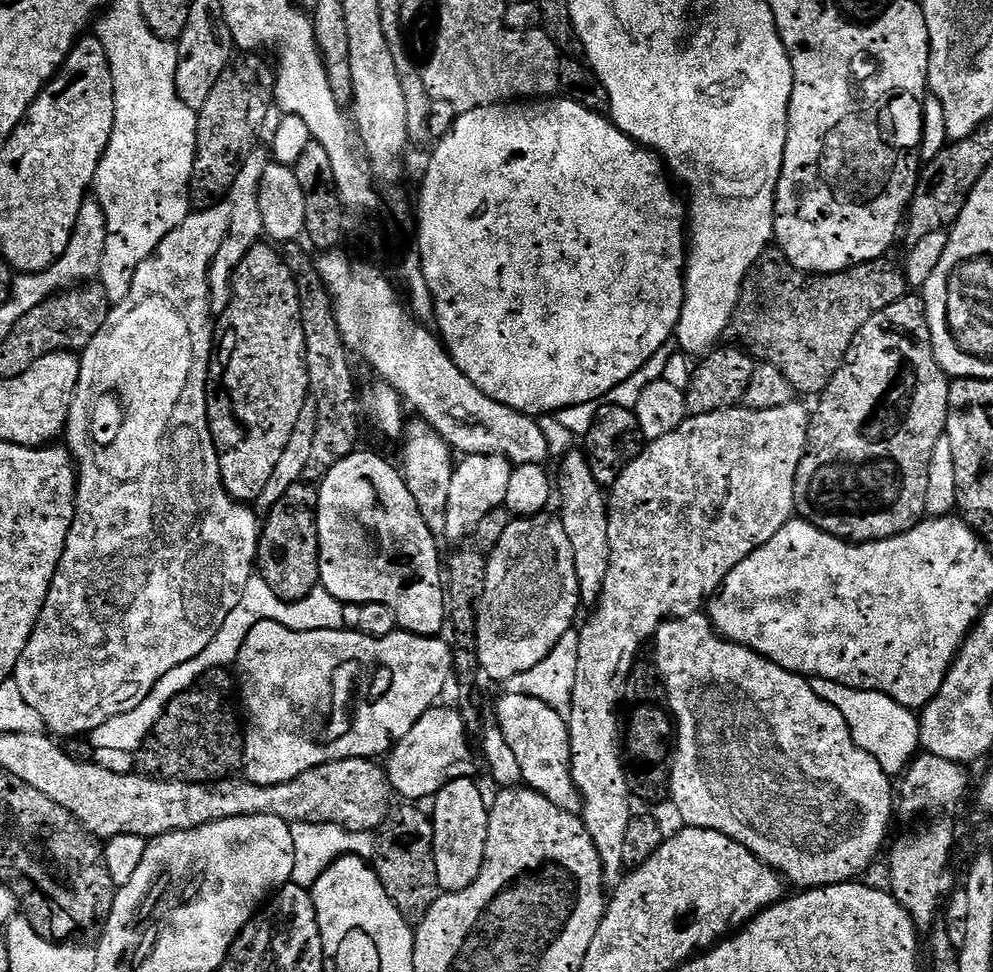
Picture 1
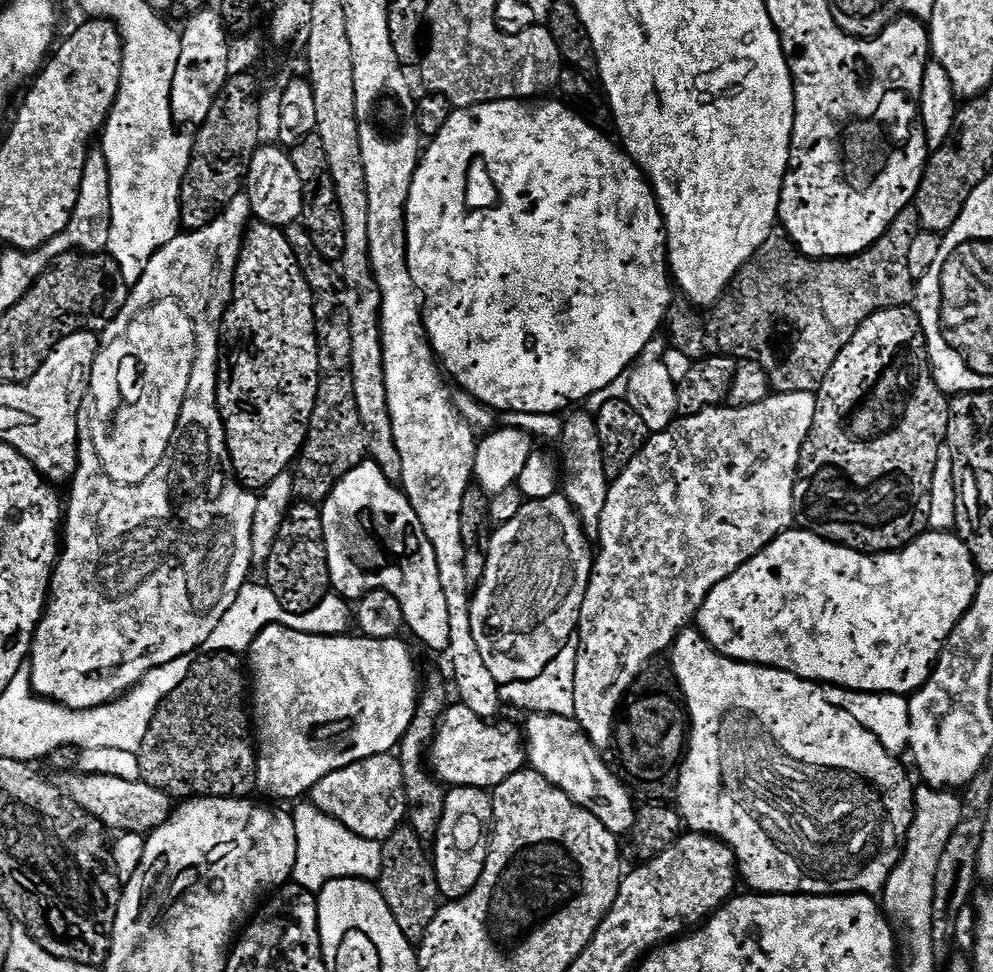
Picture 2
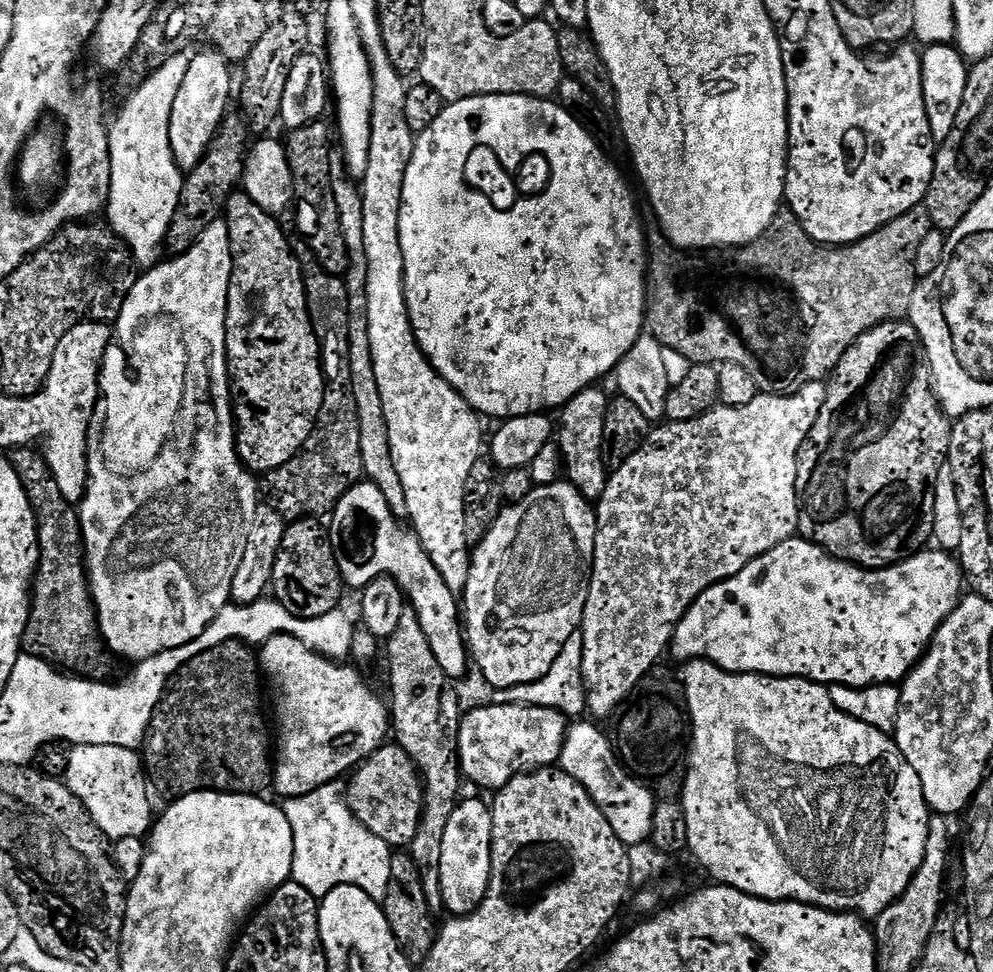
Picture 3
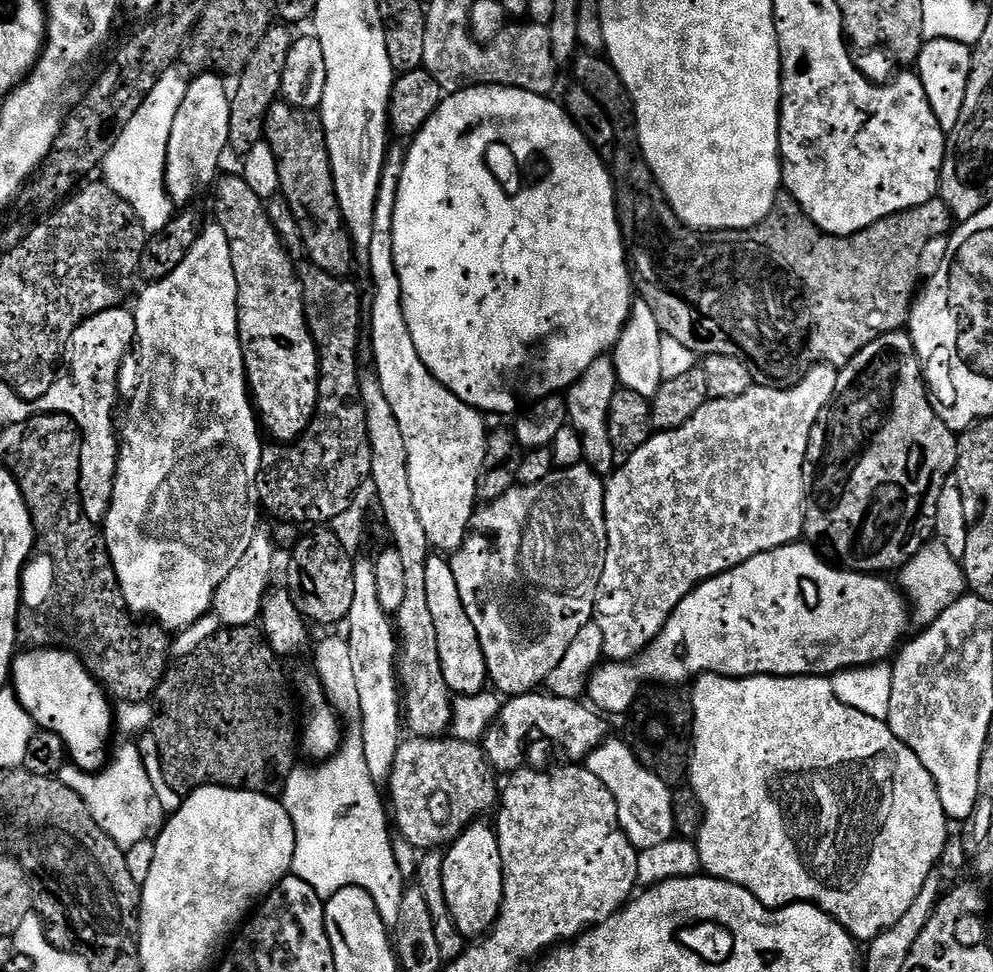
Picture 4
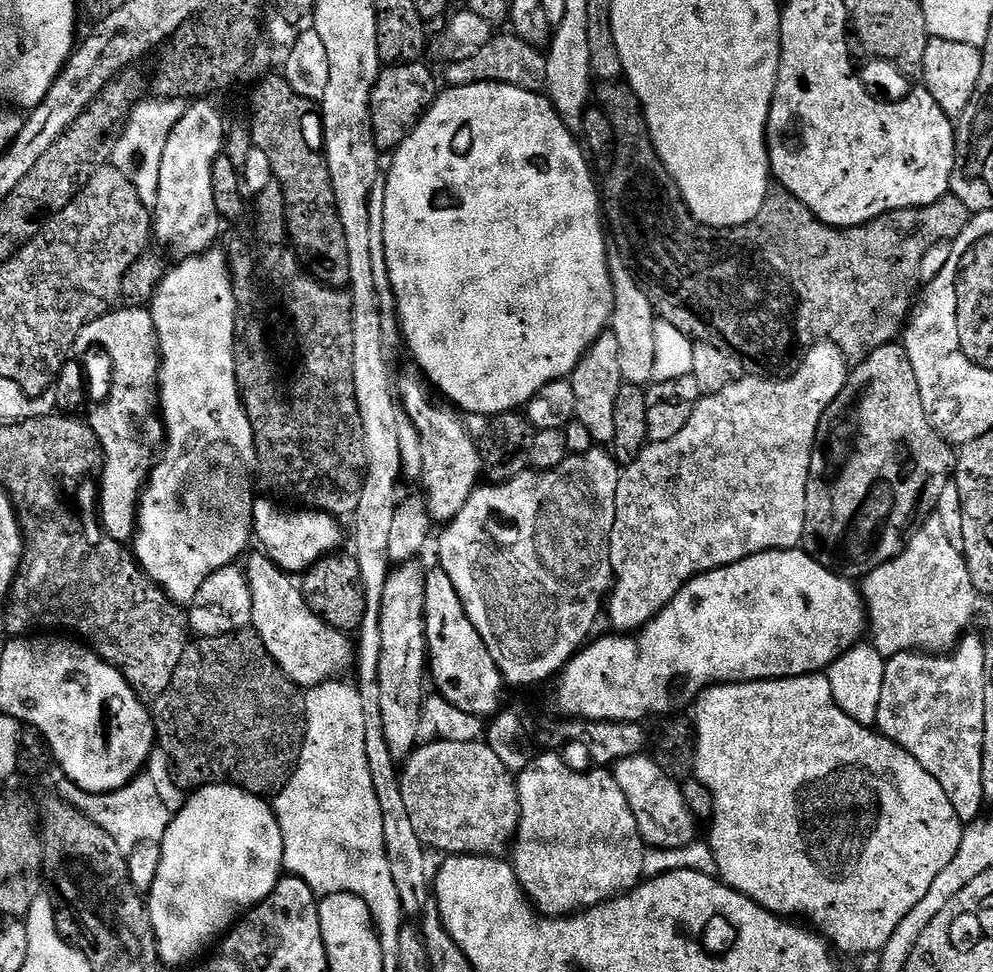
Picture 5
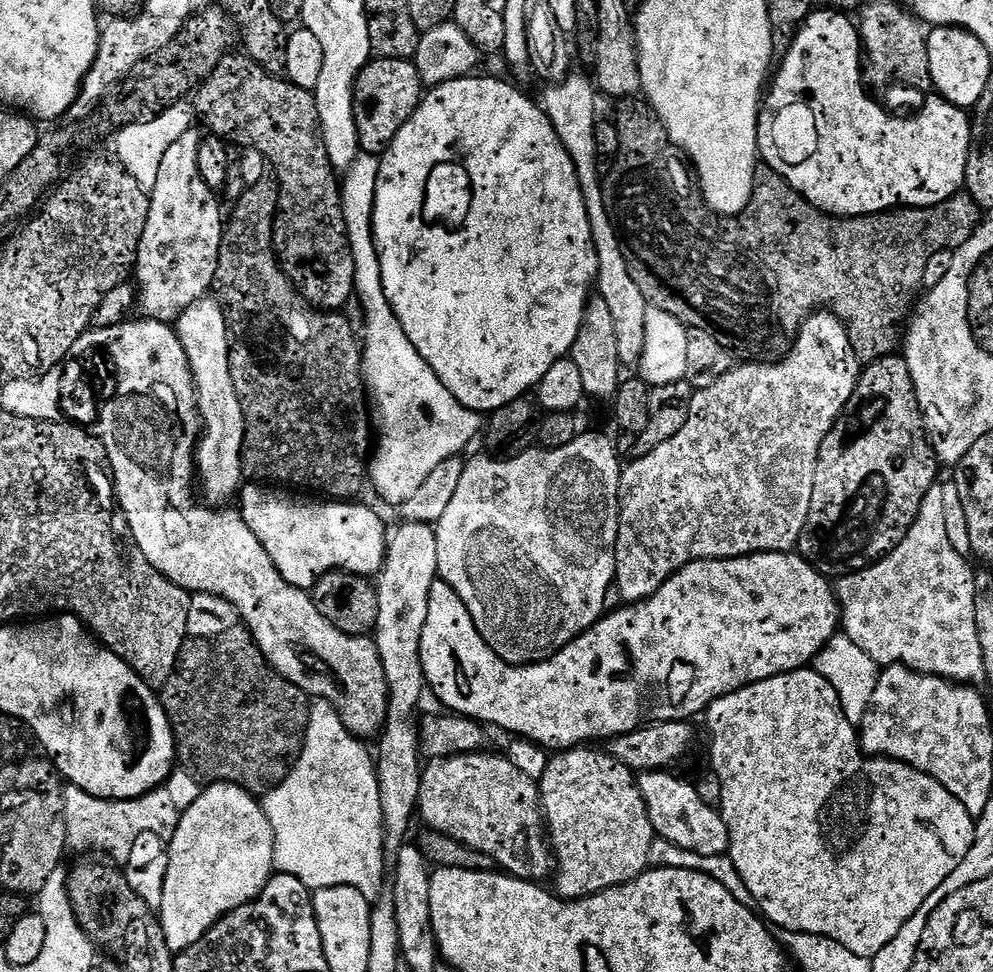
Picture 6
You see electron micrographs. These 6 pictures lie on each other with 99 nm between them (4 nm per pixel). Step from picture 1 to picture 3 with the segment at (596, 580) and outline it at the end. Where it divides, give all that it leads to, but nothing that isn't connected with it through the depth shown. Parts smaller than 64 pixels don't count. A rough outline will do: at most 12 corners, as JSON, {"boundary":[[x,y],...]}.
{"boundary":[[593,386],[558,416],[562,468],[589,502],[608,485],[604,419]]}

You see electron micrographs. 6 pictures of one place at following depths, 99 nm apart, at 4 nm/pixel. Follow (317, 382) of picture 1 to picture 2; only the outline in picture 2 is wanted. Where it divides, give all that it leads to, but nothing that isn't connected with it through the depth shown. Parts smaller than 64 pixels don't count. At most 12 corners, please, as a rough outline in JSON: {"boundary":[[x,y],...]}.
{"boundary":[[286,229],[314,293],[320,393],[292,495],[319,505],[368,455],[337,269]]}

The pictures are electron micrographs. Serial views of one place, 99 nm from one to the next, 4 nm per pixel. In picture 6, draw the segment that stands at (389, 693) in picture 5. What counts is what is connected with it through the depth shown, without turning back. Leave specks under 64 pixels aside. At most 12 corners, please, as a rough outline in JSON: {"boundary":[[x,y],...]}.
{"boundary":[[430,524],[391,533],[375,581],[388,690],[376,749],[384,851],[419,809],[422,631],[438,579]]}

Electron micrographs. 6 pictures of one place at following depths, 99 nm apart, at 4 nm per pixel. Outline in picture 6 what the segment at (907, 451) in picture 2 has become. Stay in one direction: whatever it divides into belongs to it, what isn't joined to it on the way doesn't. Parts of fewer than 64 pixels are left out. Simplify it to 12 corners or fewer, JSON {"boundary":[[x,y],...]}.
{"boundary":[[907,360],[861,371],[799,555],[829,578],[904,541],[937,487]]}

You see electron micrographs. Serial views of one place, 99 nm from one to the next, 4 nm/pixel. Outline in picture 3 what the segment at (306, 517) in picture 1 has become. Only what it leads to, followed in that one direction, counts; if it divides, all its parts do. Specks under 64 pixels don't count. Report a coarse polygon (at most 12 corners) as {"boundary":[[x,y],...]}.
{"boundary":[[319,519],[284,529],[274,599],[298,619],[341,607],[336,545]]}

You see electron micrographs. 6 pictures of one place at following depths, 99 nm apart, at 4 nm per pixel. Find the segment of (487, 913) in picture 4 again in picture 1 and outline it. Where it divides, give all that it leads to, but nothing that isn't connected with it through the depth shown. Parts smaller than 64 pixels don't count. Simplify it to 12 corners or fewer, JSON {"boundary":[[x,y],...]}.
{"boundary":[[472,778],[430,808],[445,893],[482,870],[489,805]]}

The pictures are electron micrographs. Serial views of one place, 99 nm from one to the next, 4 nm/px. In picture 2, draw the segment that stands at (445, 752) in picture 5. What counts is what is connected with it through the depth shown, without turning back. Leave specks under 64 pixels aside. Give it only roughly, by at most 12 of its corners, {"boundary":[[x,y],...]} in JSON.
{"boundary":[[392,754],[334,770],[310,802],[346,830],[388,840],[408,815]]}

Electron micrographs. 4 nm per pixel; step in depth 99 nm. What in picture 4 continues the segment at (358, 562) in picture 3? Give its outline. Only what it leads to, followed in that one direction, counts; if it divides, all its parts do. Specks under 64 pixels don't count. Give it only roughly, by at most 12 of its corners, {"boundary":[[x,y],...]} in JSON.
{"boundary":[[429,559],[426,602],[446,686],[457,697],[489,679],[478,634],[447,559]]}

